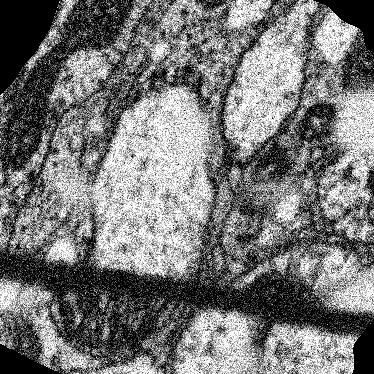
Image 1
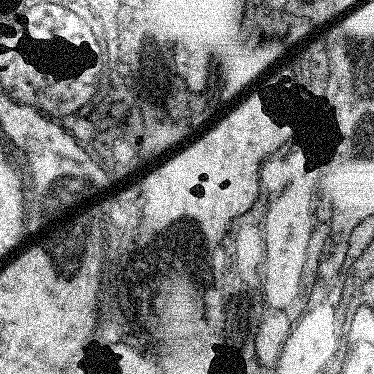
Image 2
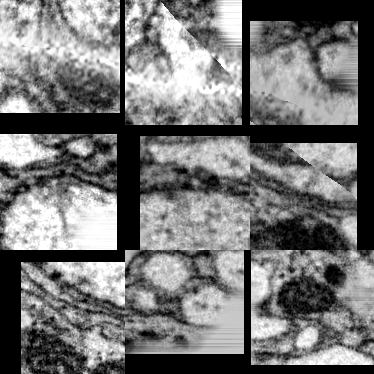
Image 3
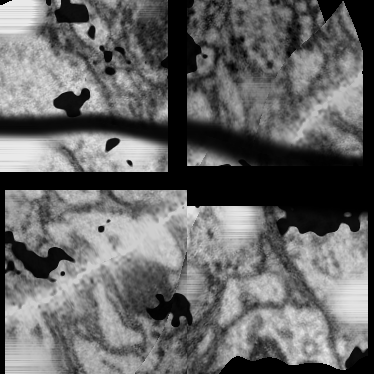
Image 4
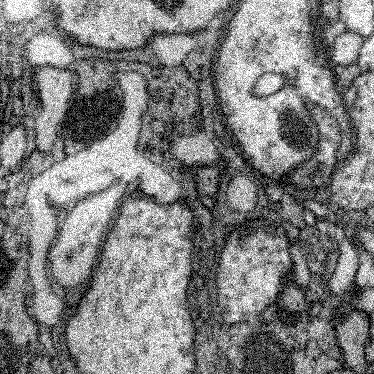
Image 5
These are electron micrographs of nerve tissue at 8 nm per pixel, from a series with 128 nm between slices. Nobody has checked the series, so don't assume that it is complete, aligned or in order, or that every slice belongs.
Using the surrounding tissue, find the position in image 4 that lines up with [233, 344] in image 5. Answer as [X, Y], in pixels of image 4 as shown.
[132, 55]

